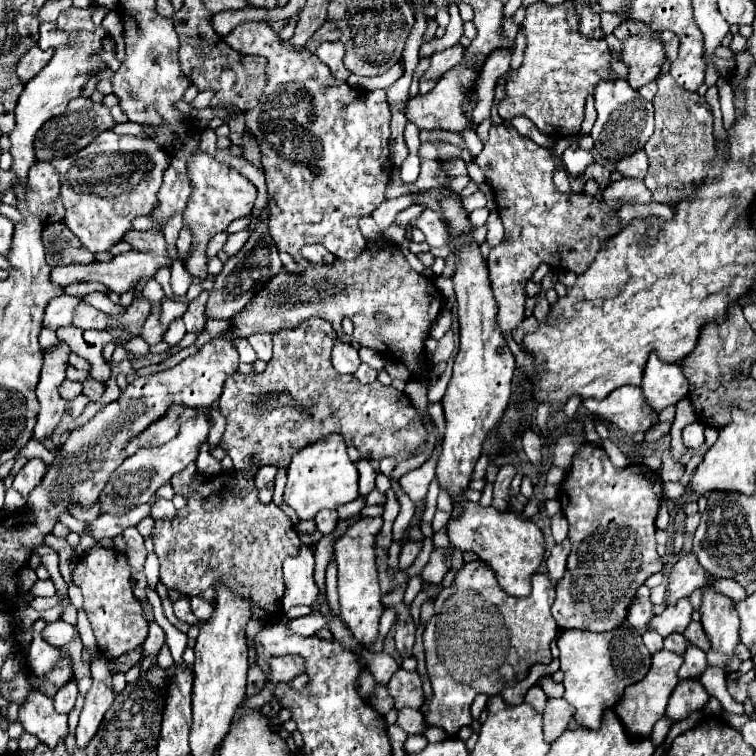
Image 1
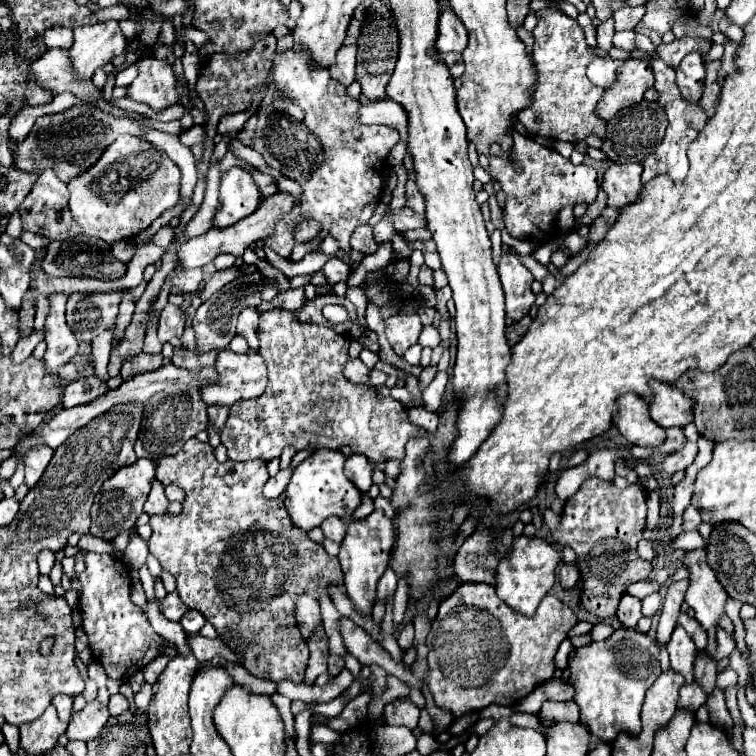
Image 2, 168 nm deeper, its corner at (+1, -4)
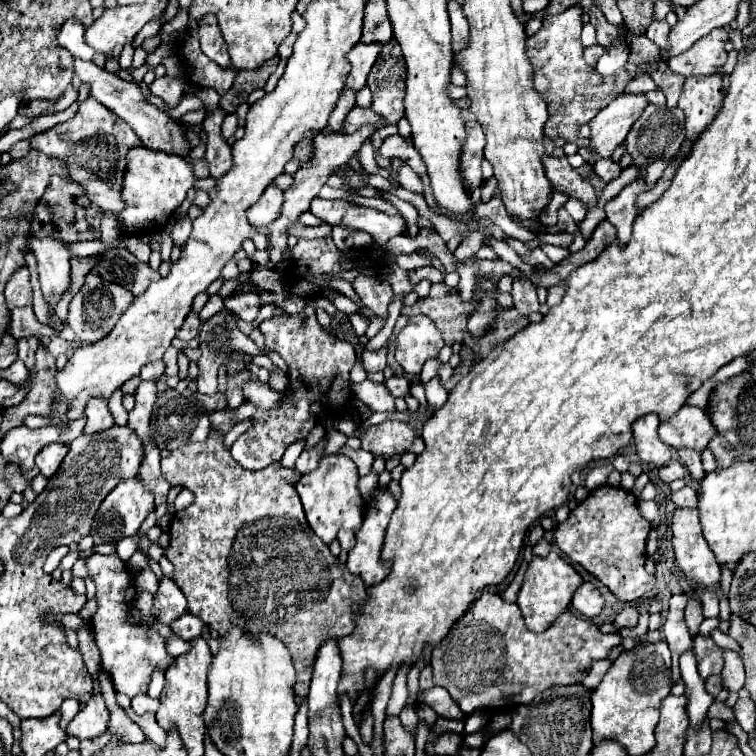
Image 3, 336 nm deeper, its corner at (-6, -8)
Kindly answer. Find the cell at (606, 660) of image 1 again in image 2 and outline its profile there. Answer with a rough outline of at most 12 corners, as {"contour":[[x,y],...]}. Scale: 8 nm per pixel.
{"contour":[[619,628],[575,648],[579,720],[613,742],[641,730],[661,674],[647,634]]}

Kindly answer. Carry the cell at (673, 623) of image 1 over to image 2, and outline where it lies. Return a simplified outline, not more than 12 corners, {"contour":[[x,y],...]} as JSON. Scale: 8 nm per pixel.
{"contour":[[681,624],[669,638],[667,652],[675,672],[693,680],[695,644]]}

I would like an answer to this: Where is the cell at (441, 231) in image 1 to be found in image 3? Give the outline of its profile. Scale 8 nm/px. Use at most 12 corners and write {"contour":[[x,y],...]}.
{"contour":[[312,200],[312,214],[332,226],[364,230],[378,244],[406,228],[346,200]]}

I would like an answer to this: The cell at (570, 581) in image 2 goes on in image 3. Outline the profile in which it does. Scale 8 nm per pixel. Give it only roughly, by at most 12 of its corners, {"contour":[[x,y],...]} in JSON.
{"contour":[[584,582],[572,608],[584,618],[594,618],[604,608],[602,592]]}

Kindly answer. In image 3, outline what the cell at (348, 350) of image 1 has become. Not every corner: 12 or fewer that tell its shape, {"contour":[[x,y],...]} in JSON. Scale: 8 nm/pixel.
{"contour":[[352,384],[352,396],[372,412],[394,412],[394,396],[384,384]]}

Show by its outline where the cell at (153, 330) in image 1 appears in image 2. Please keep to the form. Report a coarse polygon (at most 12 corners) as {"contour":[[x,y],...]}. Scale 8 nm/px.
{"contour":[[167,304],[159,316],[159,342],[181,336],[185,314]]}

